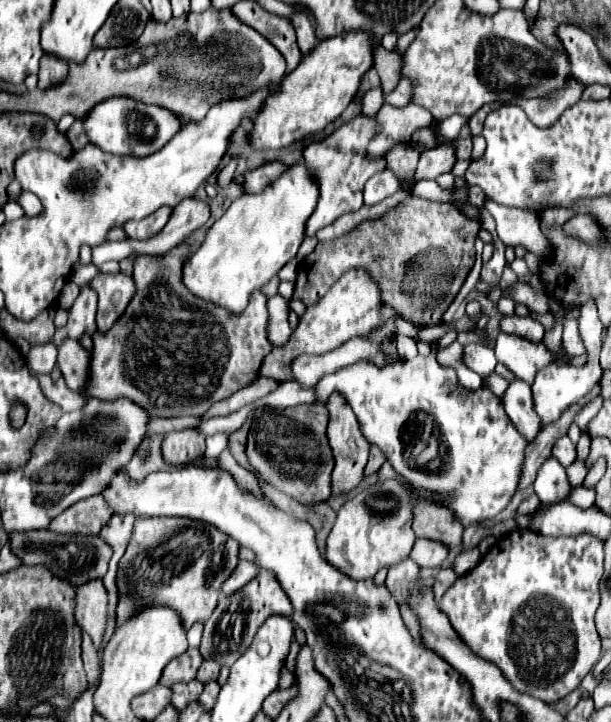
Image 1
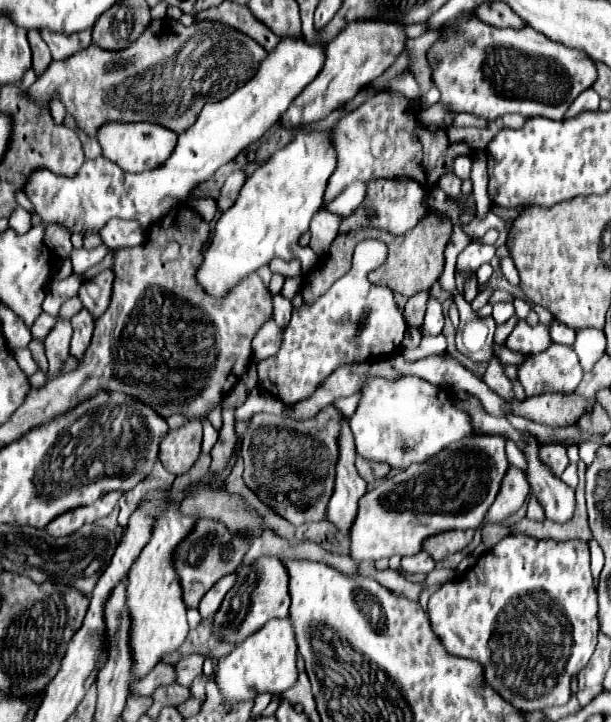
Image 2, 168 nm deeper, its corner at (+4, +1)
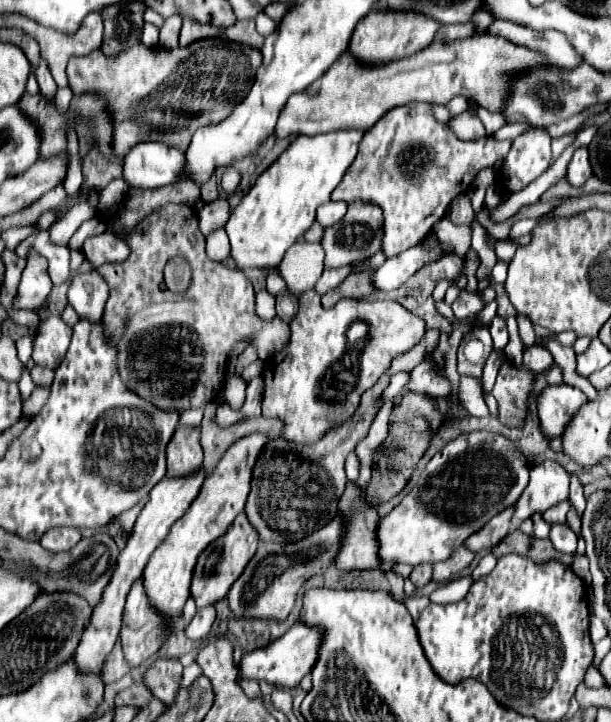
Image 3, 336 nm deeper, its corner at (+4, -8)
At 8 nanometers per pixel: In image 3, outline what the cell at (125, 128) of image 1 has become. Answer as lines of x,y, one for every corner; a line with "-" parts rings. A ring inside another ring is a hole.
139,143
123,159
123,179
129,187
163,187
181,177
185,153
165,143

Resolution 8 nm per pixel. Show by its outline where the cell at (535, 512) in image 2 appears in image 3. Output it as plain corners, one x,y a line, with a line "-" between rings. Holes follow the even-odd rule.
564,500
557,505
548,509
542,516
544,520
548,523
566,523
567,513
570,509
570,504
568,500

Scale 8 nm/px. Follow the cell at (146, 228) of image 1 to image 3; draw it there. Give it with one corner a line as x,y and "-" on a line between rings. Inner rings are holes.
111,231
89,237
83,243
83,253
95,267
103,263
121,263
129,257
129,251
129,243
125,243
125,239
117,237

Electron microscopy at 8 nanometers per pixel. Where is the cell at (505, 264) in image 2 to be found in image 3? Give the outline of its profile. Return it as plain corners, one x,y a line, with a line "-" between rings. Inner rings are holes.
501,240
495,246
495,253
499,260
510,262
517,248
517,244
513,240

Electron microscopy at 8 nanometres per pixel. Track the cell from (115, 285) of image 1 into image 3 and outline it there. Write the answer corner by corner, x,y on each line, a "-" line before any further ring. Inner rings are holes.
97,271
75,275
67,291
69,305
79,313
79,317
91,323
97,323
97,319
101,319
107,297
109,297
109,287
97,275

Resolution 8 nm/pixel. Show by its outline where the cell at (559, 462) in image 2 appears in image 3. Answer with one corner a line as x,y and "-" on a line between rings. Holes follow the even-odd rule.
545,461
531,469
529,485
525,487
521,499
515,503
513,529
535,511
543,513
555,503
569,497
569,473
555,461

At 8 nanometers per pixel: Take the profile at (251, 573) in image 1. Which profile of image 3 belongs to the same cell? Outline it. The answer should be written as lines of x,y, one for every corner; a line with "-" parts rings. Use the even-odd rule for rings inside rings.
207,605
207,607
199,609
197,615
195,615
195,619
191,621
191,625
185,629
187,637
189,639
205,639
209,635
209,631
211,631
215,619
217,619
215,605

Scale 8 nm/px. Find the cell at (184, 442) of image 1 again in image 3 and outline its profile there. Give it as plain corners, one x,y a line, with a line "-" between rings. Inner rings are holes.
177,427
167,447
167,477
187,477
201,469
203,449
199,429

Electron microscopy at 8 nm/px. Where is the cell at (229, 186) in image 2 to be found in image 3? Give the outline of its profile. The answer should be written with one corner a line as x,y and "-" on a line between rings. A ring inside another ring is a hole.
215,199
215,201
207,203
203,207
203,211
199,213
199,227
201,227
201,231
205,235
209,235
215,229
221,229
227,223
229,213
231,213
231,207
229,207
227,199

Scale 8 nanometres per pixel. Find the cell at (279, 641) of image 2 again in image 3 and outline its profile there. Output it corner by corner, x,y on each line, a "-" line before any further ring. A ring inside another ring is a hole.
297,621
289,627
289,631
285,635
271,641
269,645
243,653
243,657
237,665
237,683
241,685
241,681
253,679
257,683
265,681
265,683
271,683
271,685
277,685
283,689
293,689
299,685
303,675
311,673
313,663
317,661
319,643
321,643
321,631

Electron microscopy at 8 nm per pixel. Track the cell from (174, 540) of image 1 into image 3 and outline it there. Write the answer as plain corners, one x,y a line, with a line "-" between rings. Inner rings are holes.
241,513
233,521
233,525
225,531
225,535
221,535
201,551
193,571
193,581
191,581
191,597
195,599
197,607
217,603
229,593
231,583
237,579
237,575
241,575
241,571
245,569
245,563
249,563
249,559
253,557
253,551
257,551
257,545
259,545
259,533
247,521
245,513

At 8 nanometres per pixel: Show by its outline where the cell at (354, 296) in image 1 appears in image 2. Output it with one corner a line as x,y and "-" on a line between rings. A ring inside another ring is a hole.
363,240
355,248
353,268
331,286
329,294
323,294
313,304
303,304
293,310
291,322
283,330
279,352
271,360
261,360
257,364
259,386
263,390
291,406
311,398
319,384
323,384
339,364
391,356
401,350
407,330
403,310
397,306
389,288
375,286
367,280
367,274
379,268
385,258
387,246
383,242

